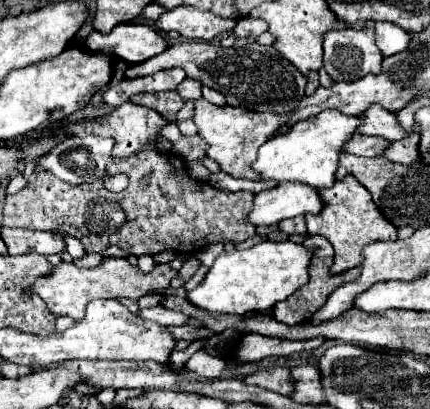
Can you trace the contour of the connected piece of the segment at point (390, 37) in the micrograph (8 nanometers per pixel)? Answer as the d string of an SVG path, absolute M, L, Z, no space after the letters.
M375 22L375 44L383 52L383 56L393 56L409 46L409 34L397 24Z

